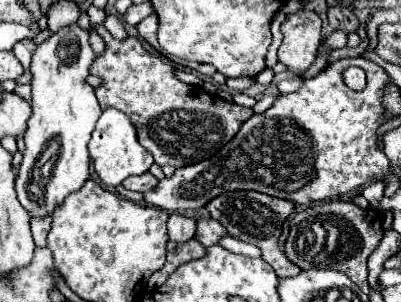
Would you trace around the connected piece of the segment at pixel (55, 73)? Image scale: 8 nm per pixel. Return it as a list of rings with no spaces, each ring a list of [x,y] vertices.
[[[78,24],[64,26],[38,44],[32,56],[32,118],[24,134],[26,152],[16,178],[18,200],[30,216],[54,212],[54,208],[60,206],[70,192],[80,190],[80,186],[88,180],[88,142],[96,118],[102,114],[94,88],[86,84],[90,66],[96,60],[88,34],[90,32]]]

